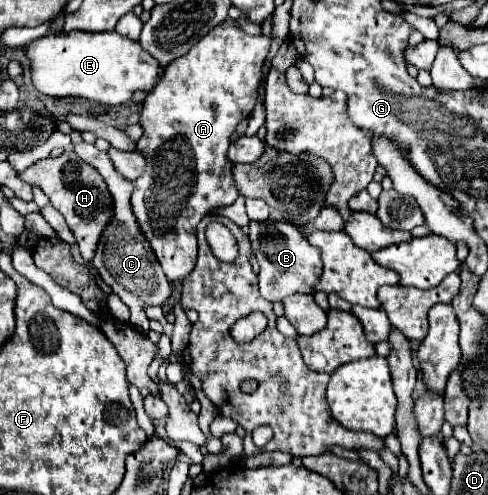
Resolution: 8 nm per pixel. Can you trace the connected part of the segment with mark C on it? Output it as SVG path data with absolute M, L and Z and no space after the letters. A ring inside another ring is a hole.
M78 143L74 145L78 157L82 161L86 161L88 165L92 165L94 169L98 169L98 173L104 177L108 191L112 195L112 219L108 221L106 229L102 231L102 237L98 241L98 249L96 255L92 259L98 275L124 299L128 301L128 307L148 307L148 305L158 305L162 307L170 295L172 295L172 285L170 281L164 277L164 271L156 259L156 255L152 253L150 243L146 241L146 237L140 231L140 225L132 213L132 205L130 205L130 195L134 191L134 183L120 177L120 173L116 173L110 157L104 151L98 151L96 145L90 143ZM122 287L122 289L120 289Z

